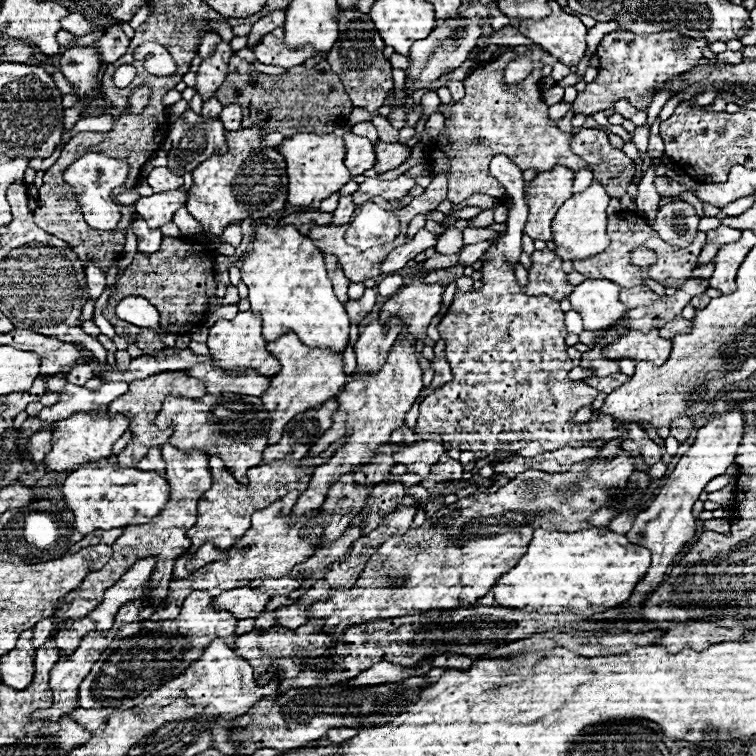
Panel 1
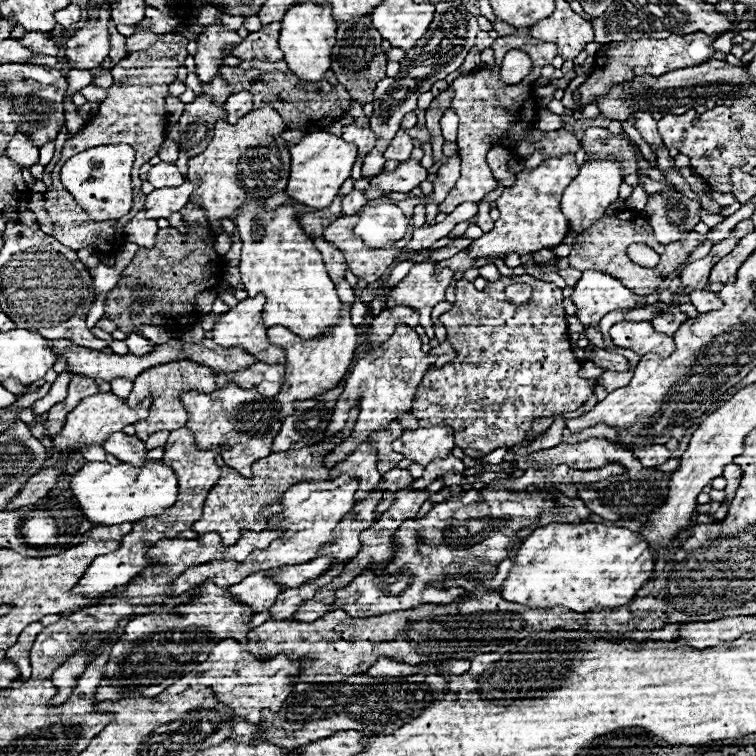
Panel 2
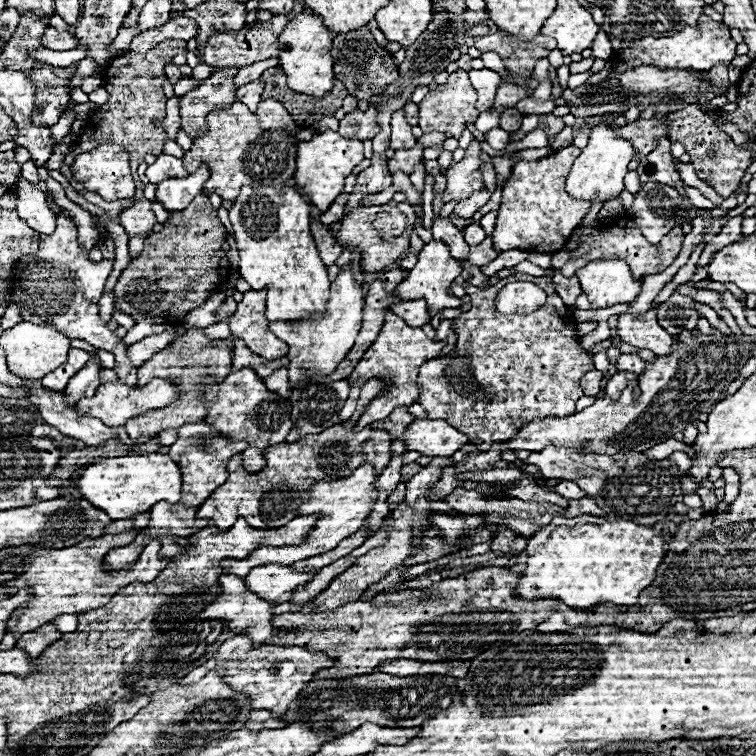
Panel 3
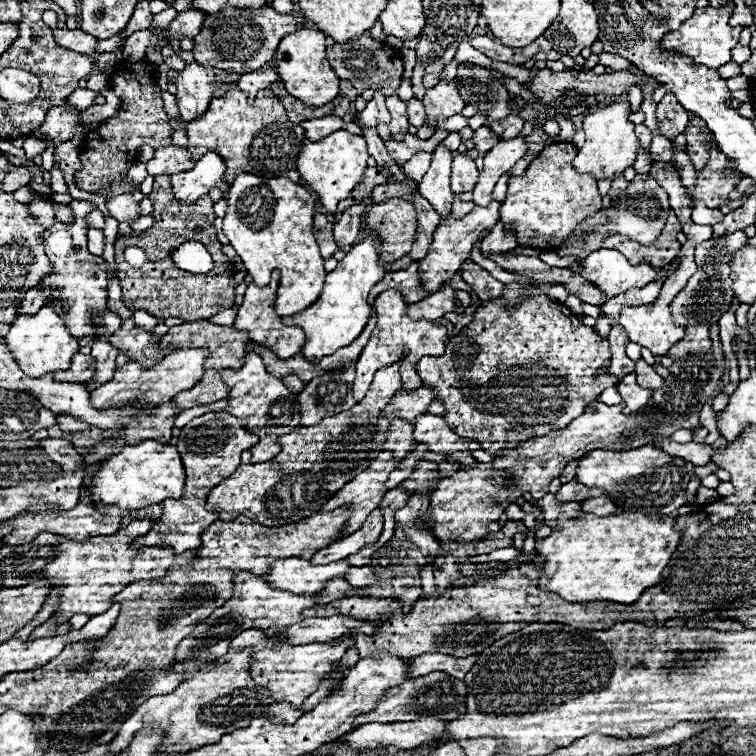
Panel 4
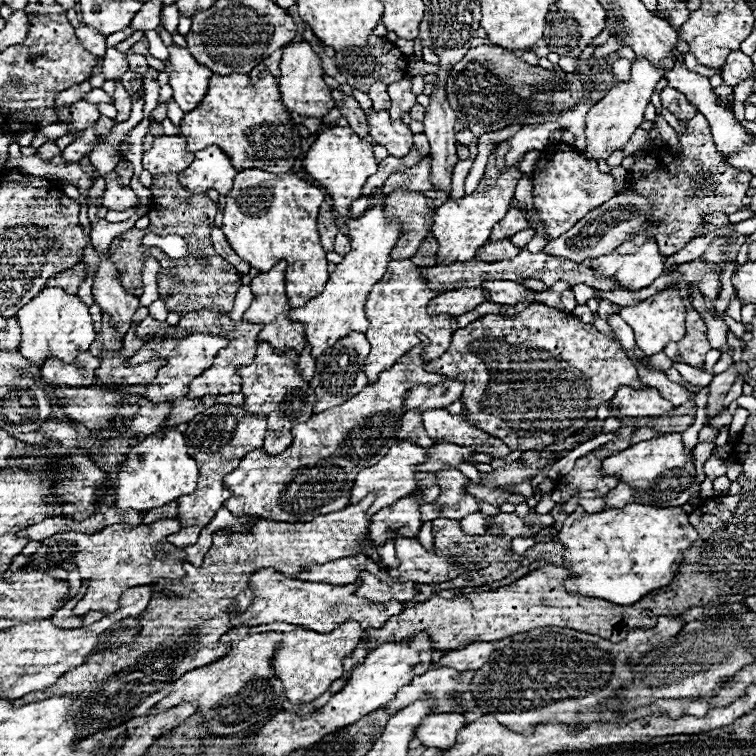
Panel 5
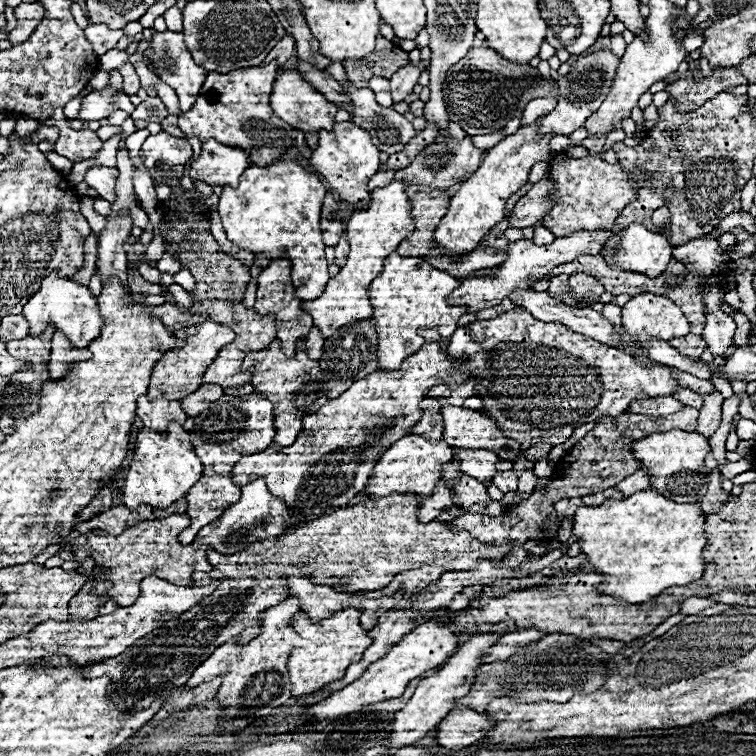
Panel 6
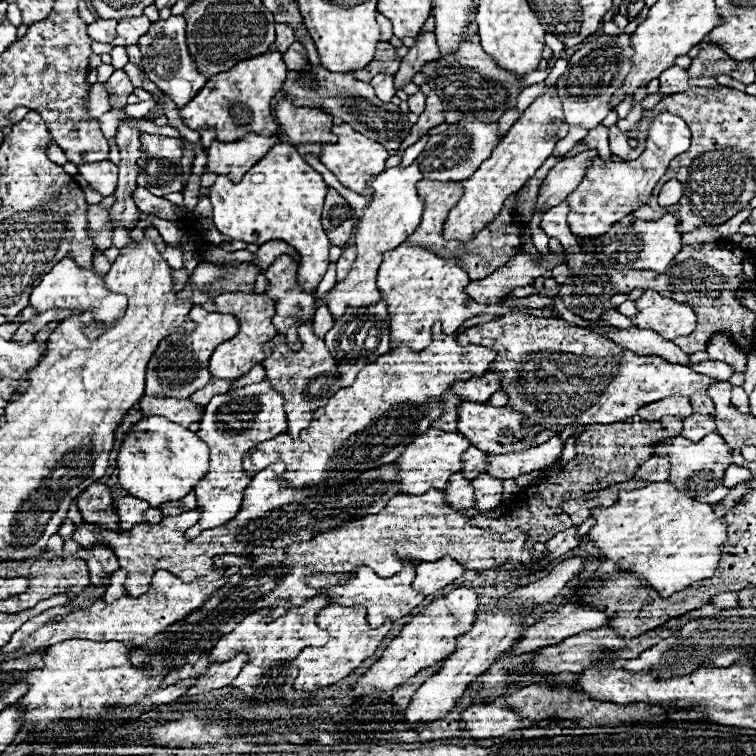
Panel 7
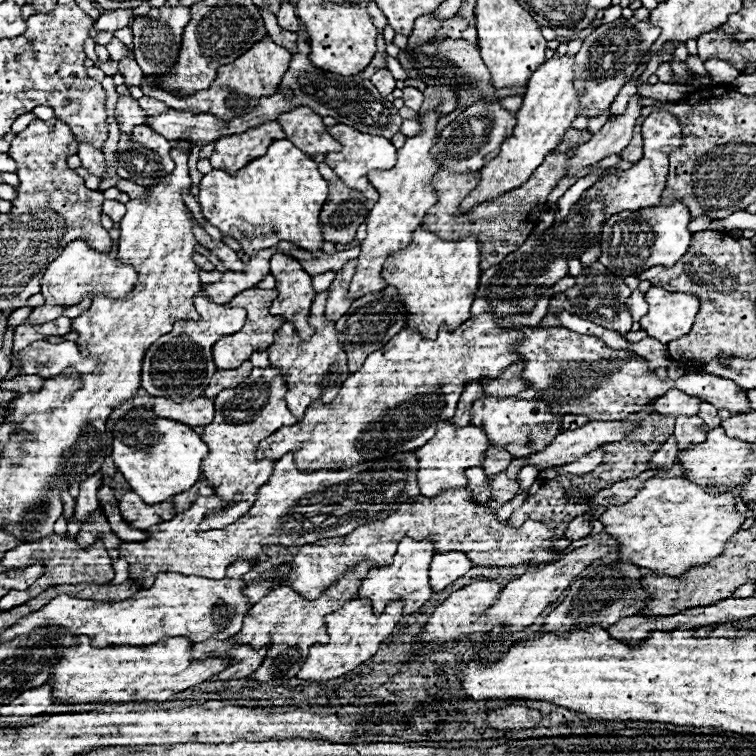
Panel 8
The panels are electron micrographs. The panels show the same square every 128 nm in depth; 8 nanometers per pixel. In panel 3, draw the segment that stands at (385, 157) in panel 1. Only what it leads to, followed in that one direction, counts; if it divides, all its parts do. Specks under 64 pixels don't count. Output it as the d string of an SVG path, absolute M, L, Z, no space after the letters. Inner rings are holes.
M396 110L392 114L392 138L390 138L390 146L396 148L412 148L412 144L416 142L416 138L410 132L410 124L404 118L404 110Z

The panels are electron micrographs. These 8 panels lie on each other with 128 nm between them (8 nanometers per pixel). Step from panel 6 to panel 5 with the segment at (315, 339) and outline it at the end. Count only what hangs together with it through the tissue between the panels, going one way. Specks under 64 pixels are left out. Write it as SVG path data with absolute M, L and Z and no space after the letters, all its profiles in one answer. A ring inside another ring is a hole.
M306 346L302 352L300 352L300 374L310 380L312 374L314 374L314 368L316 368L316 360L312 358L310 354L310 346Z

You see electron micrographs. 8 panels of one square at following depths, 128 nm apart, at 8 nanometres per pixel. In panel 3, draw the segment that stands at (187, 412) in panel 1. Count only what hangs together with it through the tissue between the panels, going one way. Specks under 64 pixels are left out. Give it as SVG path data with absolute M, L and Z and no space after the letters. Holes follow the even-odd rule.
M252 368L230 372L224 382L216 384L216 396L214 388L208 388L208 404L210 410L204 420L216 424L222 436L232 436L232 440L248 440L248 448L242 452L242 466L248 468L248 472L260 472L266 466L262 452L268 446L284 442L288 432L292 430L290 400L276 392L270 392L264 380Z

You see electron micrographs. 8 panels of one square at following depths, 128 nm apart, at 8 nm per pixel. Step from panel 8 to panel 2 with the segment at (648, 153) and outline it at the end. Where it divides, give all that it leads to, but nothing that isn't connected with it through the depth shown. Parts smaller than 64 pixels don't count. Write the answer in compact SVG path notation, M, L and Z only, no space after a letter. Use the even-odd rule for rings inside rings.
M564 154L560 158L548 158L538 168L522 170L516 176L516 184L506 188L502 196L496 200L496 208L500 210L500 218L494 224L494 230L474 240L468 250L472 256L506 256L510 252L528 254L542 248L554 248L562 244L568 234L568 220L560 212L560 194L579 172L574 154Z

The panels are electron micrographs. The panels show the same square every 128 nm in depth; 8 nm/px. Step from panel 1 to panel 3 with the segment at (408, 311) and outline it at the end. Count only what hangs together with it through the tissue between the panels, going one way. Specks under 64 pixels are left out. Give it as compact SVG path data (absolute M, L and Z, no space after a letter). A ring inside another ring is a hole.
M432 240L424 244L422 252L418 254L418 264L410 270L408 278L396 286L396 294L404 300L426 300L430 308L430 316L434 316L442 308L460 308L464 302L448 294L450 284L460 276L460 272L462 272L462 266L458 264L458 260L450 256L448 246L442 240Z

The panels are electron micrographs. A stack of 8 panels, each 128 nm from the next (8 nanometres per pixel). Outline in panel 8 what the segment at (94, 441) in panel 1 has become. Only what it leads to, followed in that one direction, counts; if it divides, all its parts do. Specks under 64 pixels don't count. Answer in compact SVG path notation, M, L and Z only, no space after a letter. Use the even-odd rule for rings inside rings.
M204 290L196 292L194 306L202 314L200 320L178 320L172 326L172 332L162 334L144 354L142 372L140 372L140 386L156 398L182 398L194 400L202 396L210 378L218 370L212 360L212 344L220 340L220 336L228 336L244 326L246 310L244 308L230 308L222 304L214 304Z

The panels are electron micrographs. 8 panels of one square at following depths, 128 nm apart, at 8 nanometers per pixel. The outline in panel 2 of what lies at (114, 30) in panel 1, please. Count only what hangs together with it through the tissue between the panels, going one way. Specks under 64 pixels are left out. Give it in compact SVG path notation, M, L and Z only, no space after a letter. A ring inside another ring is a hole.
M138 32L138 34L130 36L130 38L126 38L126 50L128 52L148 50L158 38L160 38L160 34L156 34L156 32Z

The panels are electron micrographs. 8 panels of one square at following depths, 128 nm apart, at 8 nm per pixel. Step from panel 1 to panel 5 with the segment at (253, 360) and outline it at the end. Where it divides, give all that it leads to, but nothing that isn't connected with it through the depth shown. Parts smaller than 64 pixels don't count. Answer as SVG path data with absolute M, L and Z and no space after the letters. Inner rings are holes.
M278 262L270 272L258 274L252 282L250 288L254 292L254 302L248 308L248 312L244 314L244 320L252 320L254 324L264 324L262 332L260 332L260 340L270 342L274 348L288 352L288 350L296 350L302 352L306 346L306 336L304 336L304 324L300 322L292 322L288 320L288 298L286 298L286 286L284 286L284 272L286 272L286 262Z

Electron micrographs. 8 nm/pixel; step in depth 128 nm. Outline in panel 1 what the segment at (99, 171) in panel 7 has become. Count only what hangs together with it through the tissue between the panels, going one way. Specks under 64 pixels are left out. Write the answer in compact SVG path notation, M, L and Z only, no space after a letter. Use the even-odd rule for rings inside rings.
M136 218L132 228L134 228L134 234L138 238L138 252L152 254L160 248L160 240L162 240L160 230L150 230L142 218Z

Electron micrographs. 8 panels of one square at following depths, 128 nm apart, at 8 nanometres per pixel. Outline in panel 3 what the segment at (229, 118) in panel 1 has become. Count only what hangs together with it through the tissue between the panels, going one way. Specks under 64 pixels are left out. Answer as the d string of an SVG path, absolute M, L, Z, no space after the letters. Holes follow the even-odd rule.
M254 80L254 82L248 82L248 84L238 86L238 90L236 90L236 100L244 102L252 112L256 112L256 106L258 106L258 102L260 102L262 92L264 92L264 82L262 82L262 80Z

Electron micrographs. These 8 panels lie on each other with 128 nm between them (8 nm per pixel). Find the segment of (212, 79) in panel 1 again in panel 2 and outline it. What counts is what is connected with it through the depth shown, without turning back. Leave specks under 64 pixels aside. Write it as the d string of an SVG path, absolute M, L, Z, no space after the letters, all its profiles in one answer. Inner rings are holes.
M218 22L208 24L202 34L198 36L198 52L196 52L196 74L202 82L212 80L212 76L218 74L218 66L222 64L222 58L226 58L226 52L220 52L224 44L240 44L240 36L236 30L228 30Z

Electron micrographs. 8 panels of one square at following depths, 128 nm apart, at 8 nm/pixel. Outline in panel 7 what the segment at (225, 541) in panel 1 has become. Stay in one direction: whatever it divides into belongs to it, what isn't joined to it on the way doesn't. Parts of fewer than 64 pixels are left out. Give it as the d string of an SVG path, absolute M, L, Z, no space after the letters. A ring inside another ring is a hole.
M458 330L456 334L434 334L432 344L420 352L412 352L408 346L402 344L378 356L376 362L366 364L358 372L352 386L340 388L324 408L316 410L310 426L302 430L296 438L284 432L252 448L252 452L248 452L242 460L244 470L250 474L256 474L264 470L268 464L284 462L286 464L284 478L288 480L288 484L292 484L292 488L306 488L310 484L324 484L326 488L326 486L338 486L350 480L352 474L346 474L346 472L364 472L364 470L372 470L382 464L394 462L404 452L404 448L412 444L412 440L416 440L416 436L424 434L432 426L432 422L436 422L436 418L444 414L442 394L452 384L468 380L472 376L482 376L492 370L492 364L498 352L486 346L478 346L478 344L460 346L456 340L460 332L462 330Z

